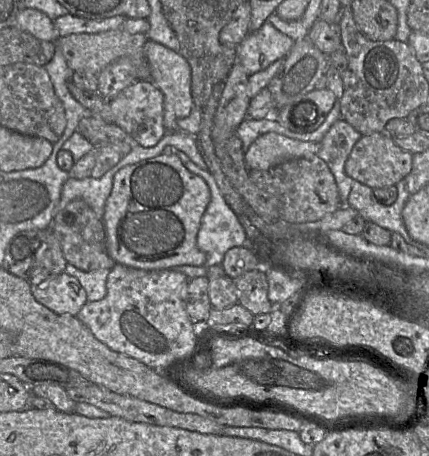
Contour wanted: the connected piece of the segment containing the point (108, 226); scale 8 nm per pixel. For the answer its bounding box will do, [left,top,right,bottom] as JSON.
[102,154,211,271]

